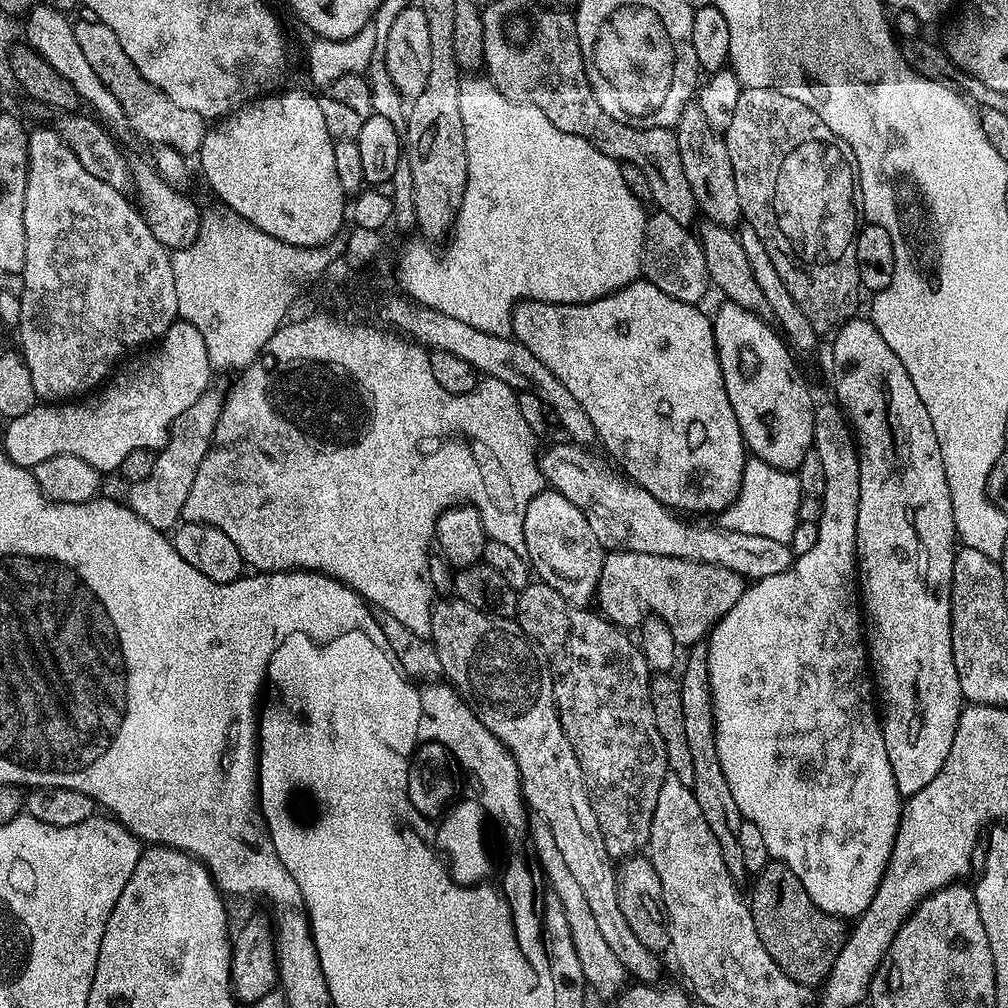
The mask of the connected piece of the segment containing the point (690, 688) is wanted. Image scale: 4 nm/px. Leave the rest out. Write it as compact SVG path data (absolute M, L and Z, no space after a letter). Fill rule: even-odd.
M696 646L689 652L692 653L684 664L684 673L679 673L678 679L682 690L686 739L690 746L690 754L694 758L692 793L698 798L698 806L702 806L702 818L710 822L710 830L714 830L714 838L718 838L718 846L722 846L722 862L726 862L726 870L730 870L733 880L743 882L744 879L749 879L750 873L742 862L742 846L738 842L742 817L738 810L738 802L734 802L734 794L730 794L726 774L722 774L722 762L718 762L714 706L708 677L708 649L704 646Z

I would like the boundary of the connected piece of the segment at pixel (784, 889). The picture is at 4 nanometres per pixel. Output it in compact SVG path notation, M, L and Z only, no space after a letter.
M769 859L755 880L750 907L758 938L762 938L762 946L766 946L766 954L770 954L770 958L774 958L774 962L778 962L781 970L796 984L823 985L838 958L840 947L844 945L845 921L814 906L802 882L790 869L784 867L781 860Z

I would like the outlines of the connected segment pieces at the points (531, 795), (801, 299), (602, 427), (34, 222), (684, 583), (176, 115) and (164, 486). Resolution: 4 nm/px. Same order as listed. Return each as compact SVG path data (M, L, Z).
M440 598L432 605L432 634L430 637L438 668L445 672L447 683L451 684L461 698L470 706L470 710L501 740L517 764L520 775L520 789L524 803L533 813L546 818L547 824L554 833L555 841L562 850L563 860L574 874L587 899L587 904L594 914L599 932L603 940L610 946L611 952L618 958L625 973L636 982L656 982L661 979L661 957L655 952L646 950L642 942L638 942L634 930L626 923L626 917L618 906L618 882L616 881L617 865L606 850L606 842L602 842L602 830L598 830L598 818L594 818L594 810L590 806L588 787L582 774L582 766L578 766L578 758L574 754L574 746L566 738L562 730L560 715L556 709L552 675L548 669L548 660L532 637L526 635L516 624L515 619L504 619L488 615L472 608L457 598Z
M744 88L738 98L738 106L734 106L734 118L722 135L730 154L731 165L734 168L735 185L738 188L738 196L741 198L743 219L758 232L758 237L762 238L762 243L766 246L766 251L770 254L770 259L774 262L779 277L785 283L786 289L790 290L791 297L798 302L799 309L806 314L811 325L814 326L817 337L824 338L828 335L831 337L840 331L840 327L846 321L857 315L856 307L860 304L860 292L862 293L858 274L858 258L856 257L858 173L854 150L850 150L850 146L846 142L842 142L842 138L838 138L838 134L834 134L834 130L830 130L830 126L826 126L826 122L822 122L822 118L818 118L818 114L814 114L814 110L810 110L810 106L802 106L802 102L798 102L798 98L790 98L773 88Z
M637 278L624 288L619 288L611 296L603 296L601 300L591 300L588 304L551 304L550 302L538 302L537 300L522 300L512 312L512 336L538 358L582 402L582 410L590 414L590 422L594 422L596 439L599 447L604 447L612 455L612 460L617 469L629 481L642 490L648 491L665 508L682 512L713 512L719 514L727 512L740 492L742 486L742 474L746 459L746 445L744 435L738 426L738 418L734 414L734 406L730 406L730 398L724 389L724 379L720 369L720 359L716 353L716 339L712 329L712 320L703 312L703 307L686 302L678 302L670 298L670 294L662 294L658 286L654 286L649 280Z
M55 127L36 128L28 132L28 181L24 203L26 262L22 273L22 287L18 292L20 298L20 327L18 329L20 344L18 348L24 353L26 366L30 366L30 378L34 378L34 390L41 401L68 402L99 389L113 375L114 369L125 357L159 341L179 317L178 290L174 290L174 270L169 249L165 248L162 242L158 242L158 238L154 238L148 221L137 209L135 212L128 203L130 203L129 197L114 190L114 186L106 186L102 178L94 178L94 174L90 174L90 170L86 170L86 166L78 162L74 150L70 150L70 146L61 138Z
M609 551L604 558L594 600L597 605L600 603L600 615L619 628L635 629L645 618L654 615L662 618L666 626L670 626L670 634L674 634L677 645L696 646L711 633L716 621L734 607L738 598L742 598L745 587L746 580L743 576L734 570L723 569L722 566L682 560L680 557L659 557L658 554Z
M95 18L88 20L76 20L74 27L78 46L82 46L82 54L89 60L90 67L94 74L106 82L110 94L118 98L118 106L122 106L124 118L128 126L144 139L149 140L152 146L173 148L181 152L185 158L192 158L197 155L204 141L204 135L208 133L209 125L205 117L199 116L194 110L186 110L183 106L178 106L162 94L142 74L138 72L138 66L130 62L130 57L126 55L126 50L122 50L122 42L118 42L118 34L110 30Z
M209 390L202 394L190 410L178 414L168 434L168 443L156 452L154 470L150 470L150 478L131 485L127 490L126 503L142 522L161 530L172 530L181 523L180 511L186 506L186 494L190 494L190 486L194 486L194 478L198 474L198 466L212 449L214 430L218 426L218 418L224 409L226 396L222 391Z

